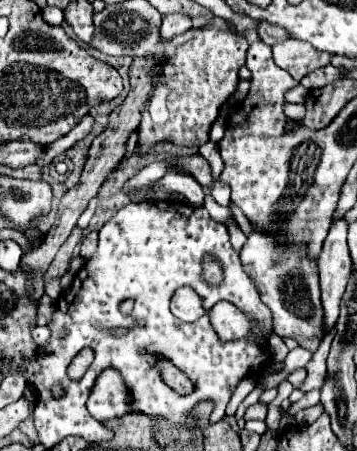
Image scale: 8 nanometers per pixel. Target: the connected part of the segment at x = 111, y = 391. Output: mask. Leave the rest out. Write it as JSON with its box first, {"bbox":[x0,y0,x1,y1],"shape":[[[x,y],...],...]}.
{"bbox":[87,368,131,422],"shape":[[[107,368],[95,382],[91,396],[87,400],[89,414],[103,422],[117,416],[123,416],[129,412],[131,394],[127,394],[127,388],[123,386],[123,380],[119,378],[119,372],[113,368]]]}

